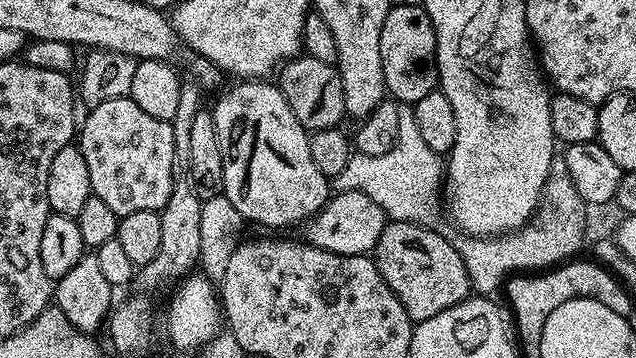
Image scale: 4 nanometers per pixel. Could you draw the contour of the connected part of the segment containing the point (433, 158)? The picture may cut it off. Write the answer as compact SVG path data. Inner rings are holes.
M399 104L400 135L396 147L388 155L364 155L355 152L347 166L336 178L341 191L360 191L385 211L392 221L412 221L415 225L437 226L440 194L444 189L444 161L432 147L424 144L420 131L416 131L414 111L409 104Z

